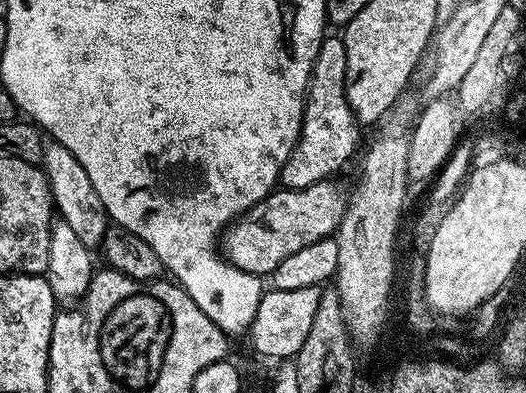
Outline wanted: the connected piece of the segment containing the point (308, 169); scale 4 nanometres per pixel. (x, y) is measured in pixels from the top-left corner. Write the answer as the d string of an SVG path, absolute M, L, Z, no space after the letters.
M324 36L321 47L317 51L317 59L313 63L311 81L307 84L307 103L303 107L303 129L299 132L299 141L293 147L285 167L279 172L279 185L285 189L304 189L313 187L317 183L334 178L335 172L354 155L358 154L359 132L361 126L349 107L349 99L345 95L345 43L342 36Z

